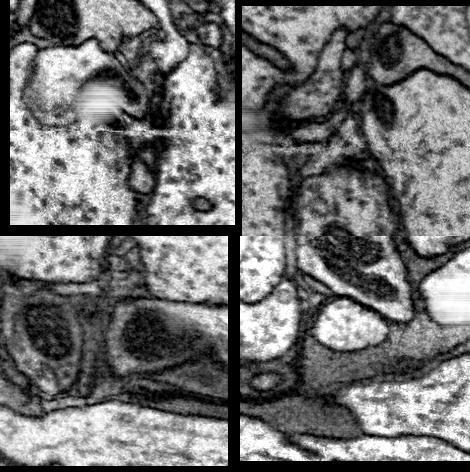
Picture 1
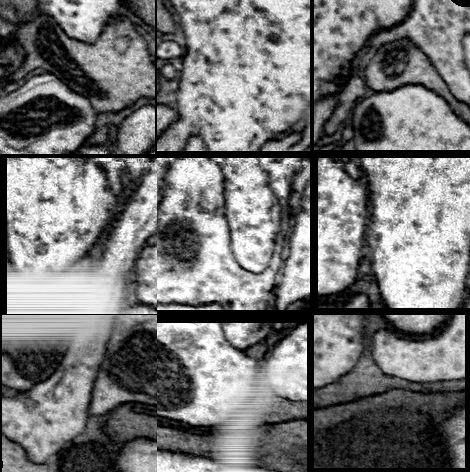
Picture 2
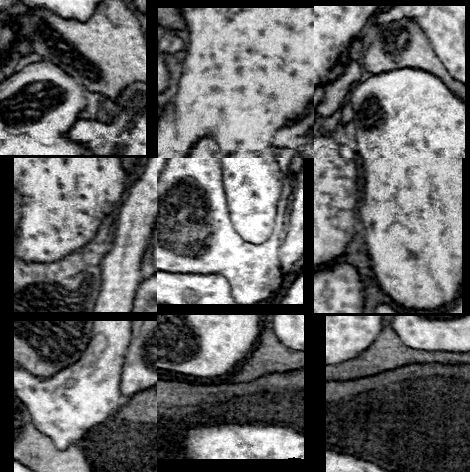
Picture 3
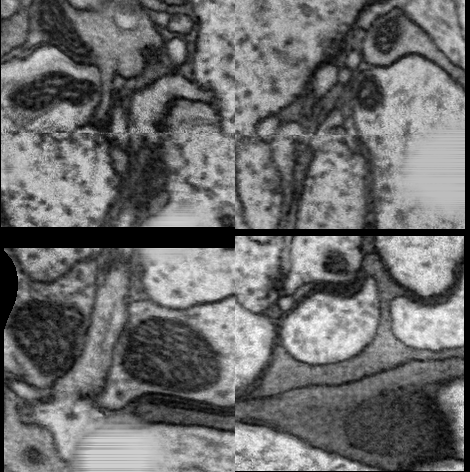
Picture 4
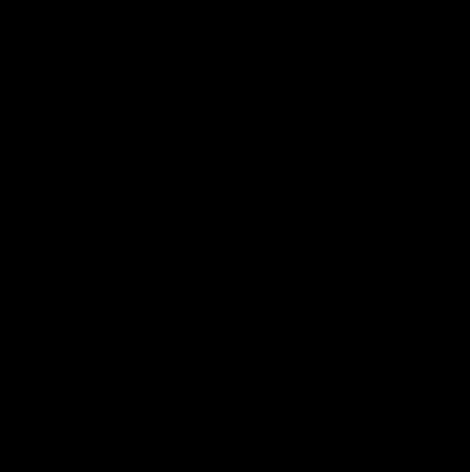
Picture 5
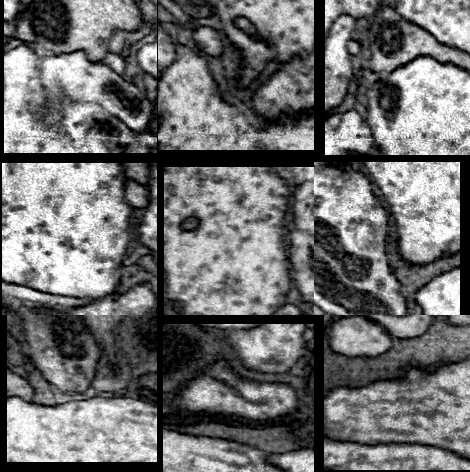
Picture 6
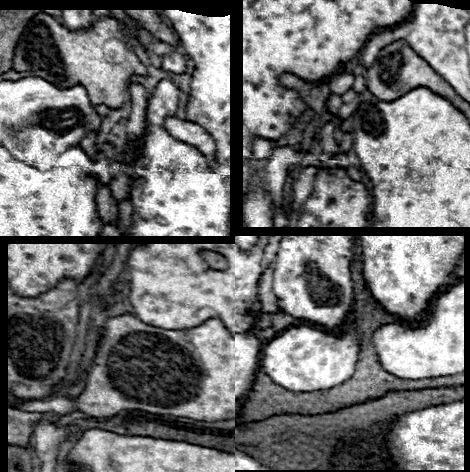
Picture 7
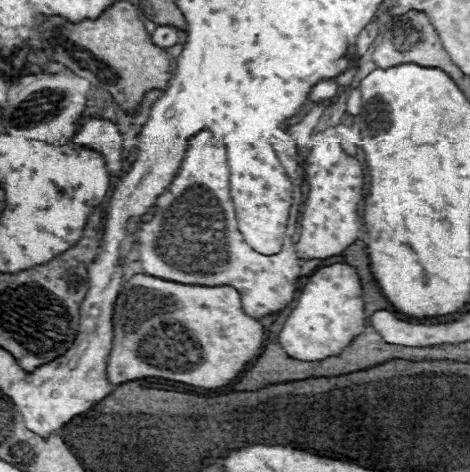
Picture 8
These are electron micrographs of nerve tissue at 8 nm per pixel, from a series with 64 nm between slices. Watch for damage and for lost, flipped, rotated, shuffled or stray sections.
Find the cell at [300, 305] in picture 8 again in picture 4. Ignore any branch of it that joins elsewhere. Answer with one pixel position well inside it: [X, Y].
[330, 326]

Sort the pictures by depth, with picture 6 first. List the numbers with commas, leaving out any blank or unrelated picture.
6, 1, 7, 4, 2, 3, 8

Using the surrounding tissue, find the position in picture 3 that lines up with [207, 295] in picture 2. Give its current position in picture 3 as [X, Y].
[211, 265]

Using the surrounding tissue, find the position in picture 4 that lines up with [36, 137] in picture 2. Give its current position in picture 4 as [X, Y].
[45, 113]

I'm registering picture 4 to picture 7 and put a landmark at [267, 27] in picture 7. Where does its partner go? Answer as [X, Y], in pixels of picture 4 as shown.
[259, 5]

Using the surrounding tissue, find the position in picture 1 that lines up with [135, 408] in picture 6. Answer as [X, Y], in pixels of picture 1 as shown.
[122, 413]

